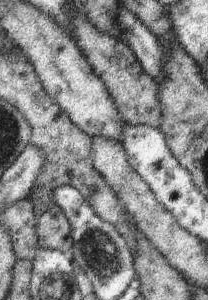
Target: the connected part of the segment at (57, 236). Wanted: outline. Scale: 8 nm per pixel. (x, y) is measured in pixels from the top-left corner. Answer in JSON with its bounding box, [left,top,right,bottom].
[36,204,72,252]

